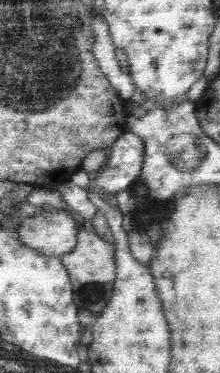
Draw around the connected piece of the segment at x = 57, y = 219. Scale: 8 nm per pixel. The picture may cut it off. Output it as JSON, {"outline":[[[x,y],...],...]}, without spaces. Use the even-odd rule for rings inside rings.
{"outline":[[[69,209],[58,212],[23,216],[17,228],[19,241],[28,248],[48,256],[61,257],[76,246],[77,232],[82,228],[82,219]]]}

